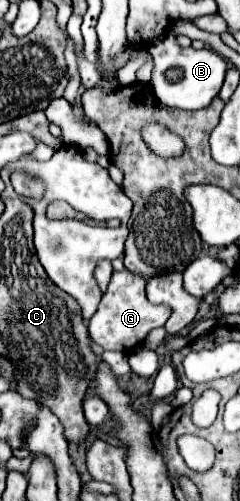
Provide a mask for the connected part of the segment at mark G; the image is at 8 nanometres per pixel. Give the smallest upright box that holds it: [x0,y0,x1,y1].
[90,271,170,351]

